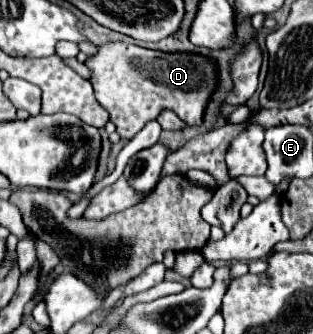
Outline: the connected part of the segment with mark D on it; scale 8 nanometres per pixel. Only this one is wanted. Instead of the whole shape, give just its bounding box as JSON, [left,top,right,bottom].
[87,41,219,139]

